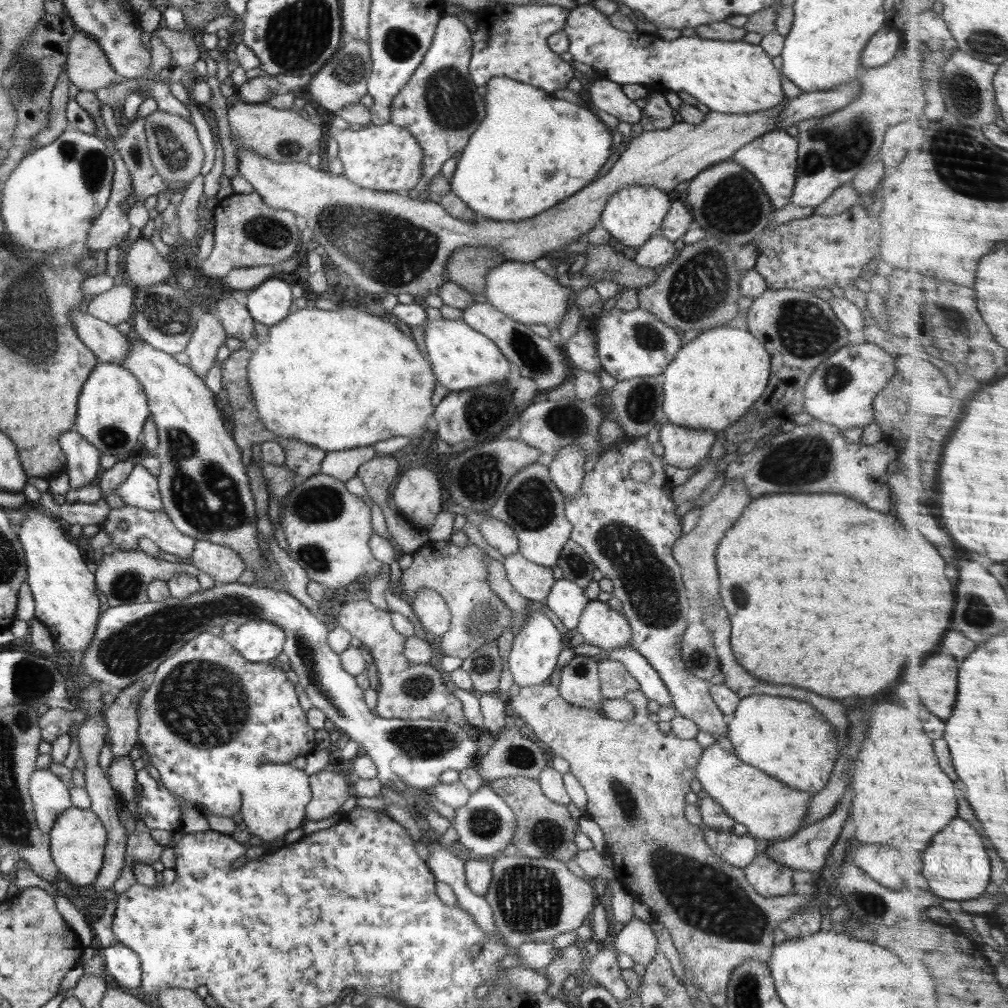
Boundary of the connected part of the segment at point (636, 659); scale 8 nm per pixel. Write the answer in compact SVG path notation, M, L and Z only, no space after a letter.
M630 643L624 648L611 650L604 657L620 661L629 674L639 683L639 690L646 698L656 700L659 706L673 706L668 688L663 684L658 672Z

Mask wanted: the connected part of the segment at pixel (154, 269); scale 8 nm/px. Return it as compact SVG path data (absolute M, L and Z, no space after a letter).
M140 236L124 253L125 271L136 284L135 289L158 284L172 272L170 262L158 253L150 239Z

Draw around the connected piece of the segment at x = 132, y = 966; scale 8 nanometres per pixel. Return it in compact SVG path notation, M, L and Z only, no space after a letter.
M116 943L100 950L104 969L112 974L119 986L138 988L141 986L141 960L130 947Z

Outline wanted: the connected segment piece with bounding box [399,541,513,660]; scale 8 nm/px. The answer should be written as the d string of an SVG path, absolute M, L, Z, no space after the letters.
M429 541L418 552L414 552L412 564L402 570L399 585L404 598L409 601L414 599L418 590L425 587L438 592L445 600L451 613L451 622L446 638L437 641L438 649L445 655L464 660L487 642L497 642L502 633L512 627L512 612L486 582L484 554L471 541L464 548L450 541Z

